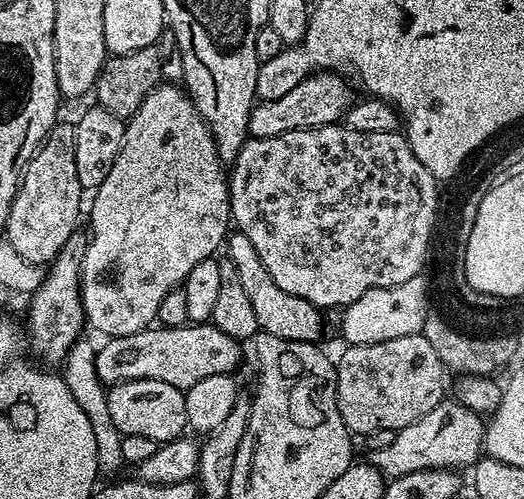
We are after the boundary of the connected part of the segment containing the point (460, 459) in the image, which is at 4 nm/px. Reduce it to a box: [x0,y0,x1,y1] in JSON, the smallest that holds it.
[368,401,486,479]

